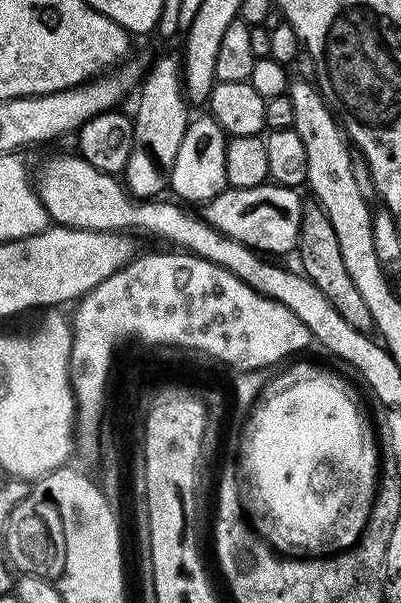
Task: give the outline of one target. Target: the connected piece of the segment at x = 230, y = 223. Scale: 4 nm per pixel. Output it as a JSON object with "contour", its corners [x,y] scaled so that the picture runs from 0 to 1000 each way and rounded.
{"contour":[[[688,303],[626,310],[569,308],[504,345],[501,360],[556,390],[601,400],[626,415],[661,423],[733,418],[743,408],[748,362],[758,345],[746,322],[733,312]]]}

